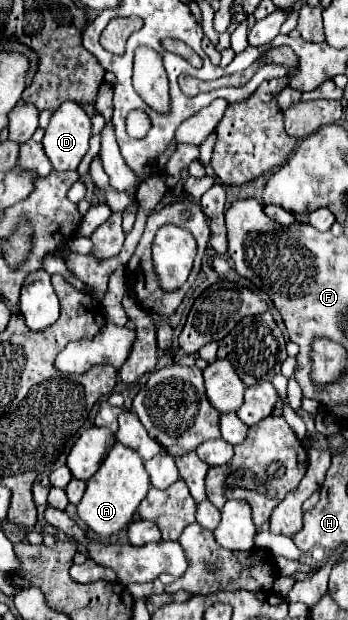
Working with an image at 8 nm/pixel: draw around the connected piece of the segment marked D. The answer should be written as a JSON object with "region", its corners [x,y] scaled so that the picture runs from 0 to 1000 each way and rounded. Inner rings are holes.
{"region":[[[181,165],[141,194],[124,219],[124,239],[164,277],[221,274],[256,242],[261,194],[216,165]]]}

